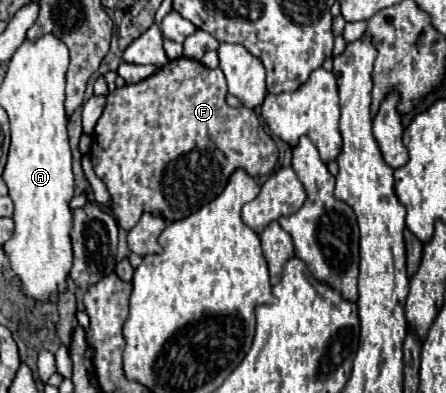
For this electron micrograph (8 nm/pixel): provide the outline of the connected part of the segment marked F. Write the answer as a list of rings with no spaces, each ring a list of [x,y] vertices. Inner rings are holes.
[[[187,57],[173,59],[165,67],[161,67],[155,75],[151,75],[149,79],[143,79],[139,83],[129,83],[129,85],[125,85],[121,89],[115,89],[113,93],[107,95],[107,103],[105,103],[103,115],[99,117],[99,121],[95,125],[95,131],[93,131],[91,163],[93,163],[93,169],[95,169],[97,177],[107,185],[107,191],[111,195],[111,213],[115,215],[115,219],[117,219],[121,229],[129,231],[131,227],[135,227],[135,223],[139,221],[139,217],[143,213],[151,213],[151,215],[163,217],[165,221],[179,221],[179,219],[199,211],[199,207],[205,207],[207,203],[211,203],[215,197],[219,197],[223,193],[223,187],[227,185],[229,177],[237,169],[247,171],[251,177],[263,177],[263,175],[269,175],[275,169],[277,145],[271,139],[271,135],[265,131],[265,127],[261,125],[257,113],[253,109],[247,109],[247,107],[229,107],[225,103],[225,95],[227,95],[227,81],[225,81],[223,71],[221,69],[207,69],[199,61],[187,59]]]

